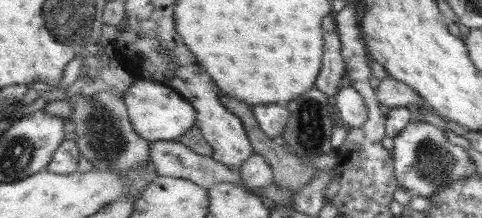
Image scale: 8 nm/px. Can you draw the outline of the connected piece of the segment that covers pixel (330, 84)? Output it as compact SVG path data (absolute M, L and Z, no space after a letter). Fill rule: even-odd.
M337 30L323 33L322 64L314 86L328 97L334 97L340 87L341 79L346 76L346 66L341 55L341 43Z

